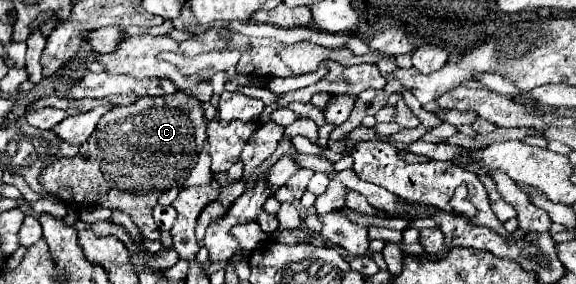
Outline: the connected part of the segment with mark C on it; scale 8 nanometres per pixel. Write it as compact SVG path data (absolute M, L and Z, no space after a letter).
M184 93L164 97L140 97L134 105L114 107L106 115L102 115L90 139L78 149L78 153L74 157L62 157L44 167L40 171L38 181L48 195L60 199L68 209L76 213L82 213L90 207L104 207L104 209L118 207L118 211L126 211L146 239L158 241L160 229L154 223L152 209L164 191L180 187L182 181L186 181L186 177L198 163L204 139L206 139L206 119L202 113L202 103L198 99Z

